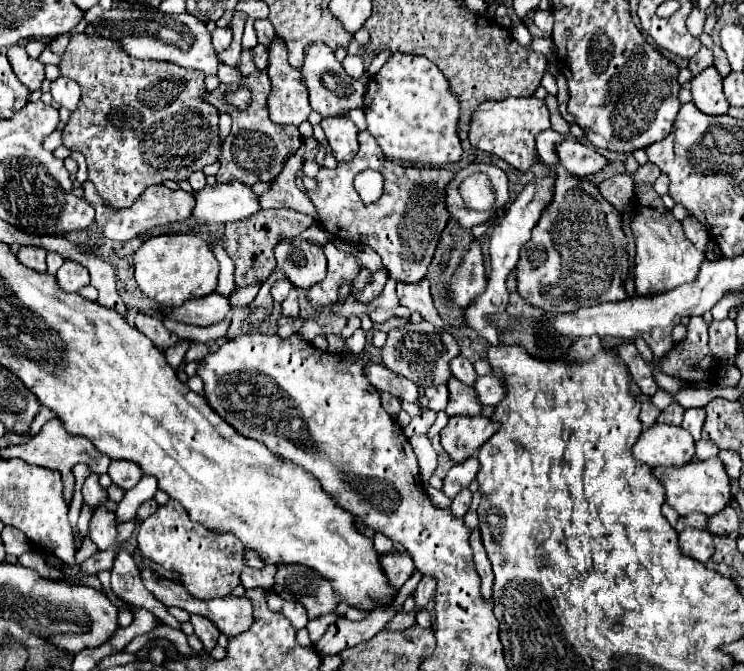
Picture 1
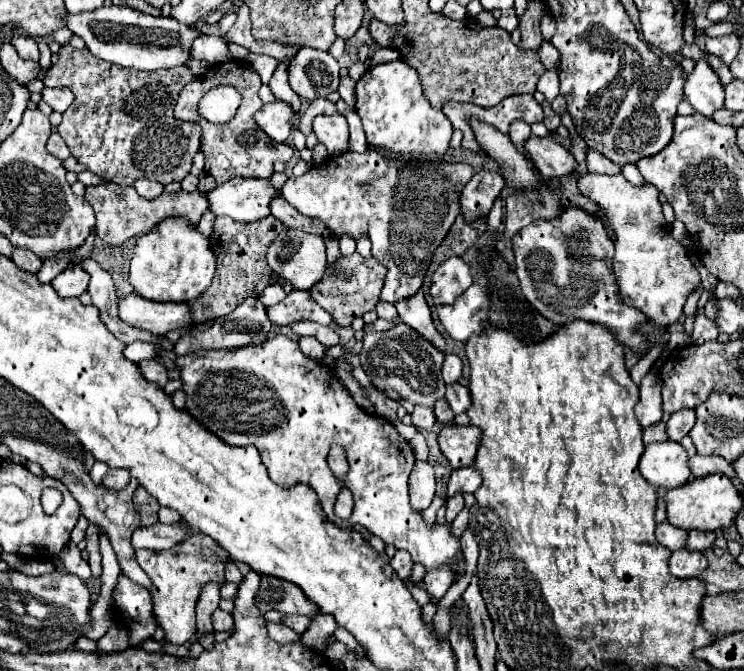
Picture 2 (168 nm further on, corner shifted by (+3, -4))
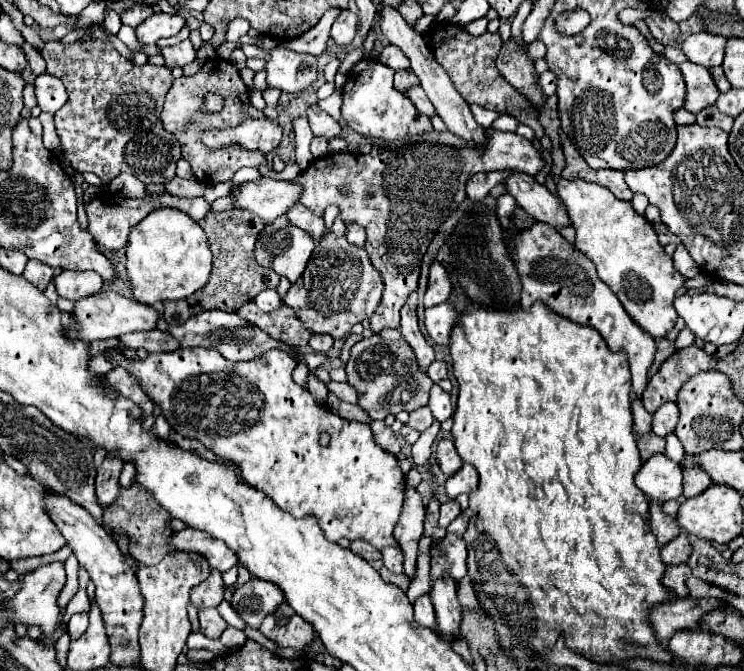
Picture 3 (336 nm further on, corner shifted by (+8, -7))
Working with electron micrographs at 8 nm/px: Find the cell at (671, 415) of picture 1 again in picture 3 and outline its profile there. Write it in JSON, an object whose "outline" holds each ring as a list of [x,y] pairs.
{"outline":[[[638,435],[636,437],[636,443],[638,443],[638,449],[640,449],[640,459],[642,463],[648,461],[652,455],[656,453],[666,453],[666,447],[664,447],[664,439],[660,439],[658,435]]]}

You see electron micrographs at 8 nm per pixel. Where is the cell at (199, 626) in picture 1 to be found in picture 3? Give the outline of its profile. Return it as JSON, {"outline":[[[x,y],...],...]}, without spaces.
{"outline":[[[212,569],[208,579],[204,583],[200,583],[198,587],[194,587],[190,591],[190,601],[198,607],[198,609],[206,609],[206,607],[218,607],[224,591],[224,581],[222,581],[222,573]]]}

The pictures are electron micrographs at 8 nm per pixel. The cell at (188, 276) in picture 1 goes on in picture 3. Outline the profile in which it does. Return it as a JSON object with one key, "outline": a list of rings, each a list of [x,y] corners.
{"outline":[[[156,209],[146,215],[134,229],[126,245],[126,269],[134,285],[134,297],[140,303],[154,305],[160,301],[178,301],[208,283],[212,253],[202,227],[178,209]]]}

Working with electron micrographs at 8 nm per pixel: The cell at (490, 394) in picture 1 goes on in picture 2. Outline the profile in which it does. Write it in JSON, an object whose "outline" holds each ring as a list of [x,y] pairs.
{"outline":[[[449,384],[445,398],[449,400],[449,406],[453,408],[455,414],[461,414],[465,410],[469,410],[469,404],[473,402],[469,396],[469,388],[461,386],[461,384]]]}

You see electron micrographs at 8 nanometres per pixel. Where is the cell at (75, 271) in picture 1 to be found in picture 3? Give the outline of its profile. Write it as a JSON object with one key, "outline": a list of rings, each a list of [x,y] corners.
{"outline":[[[62,271],[56,277],[56,291],[60,297],[78,301],[102,289],[102,277],[96,271]]]}

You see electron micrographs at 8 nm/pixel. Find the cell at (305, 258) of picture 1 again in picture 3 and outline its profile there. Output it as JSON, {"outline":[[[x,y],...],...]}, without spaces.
{"outline":[[[282,215],[274,223],[264,225],[256,241],[254,257],[262,267],[270,267],[294,283],[302,275],[312,249],[312,235],[300,227],[292,227],[288,217]]]}

